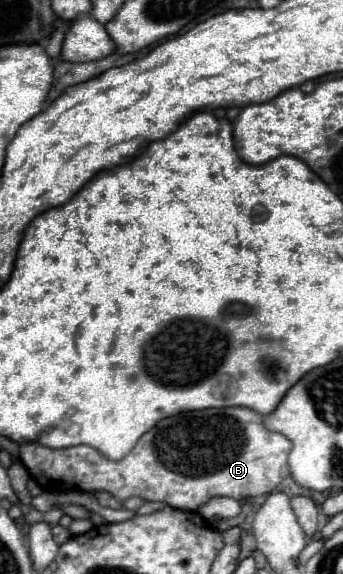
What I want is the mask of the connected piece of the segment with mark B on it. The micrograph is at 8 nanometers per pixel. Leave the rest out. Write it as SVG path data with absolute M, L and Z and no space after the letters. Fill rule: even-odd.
M248 407L186 411L156 423L156 427L144 433L138 439L136 447L118 461L106 459L100 451L96 451L90 445L50 449L36 441L20 443L20 461L26 465L30 475L38 481L38 485L46 491L70 491L70 489L86 491L86 493L108 491L118 501L124 501L128 497L140 497L144 501L162 501L182 511L196 511L202 503L206 503L214 495L224 495L232 499L268 495L288 475L286 461L292 445L284 435L268 431L262 419L264 419L262 415L258 415Z

